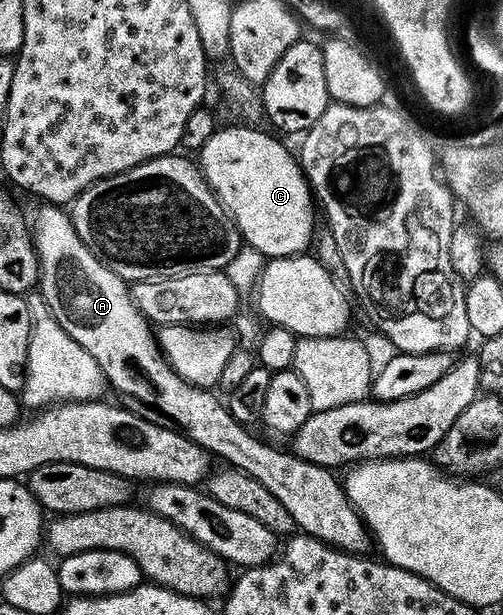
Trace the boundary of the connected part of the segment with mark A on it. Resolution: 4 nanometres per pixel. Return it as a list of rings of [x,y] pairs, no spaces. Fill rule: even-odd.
[[[39,205],[35,216],[30,216],[29,226],[39,263],[37,291],[43,295],[47,310],[53,313],[61,329],[65,329],[65,333],[69,333],[69,337],[73,337],[73,341],[77,341],[77,345],[81,345],[81,349],[85,349],[85,353],[89,353],[89,357],[97,361],[97,365],[103,371],[104,380],[110,386],[112,383],[125,398],[135,402],[133,407],[138,414],[148,419],[150,423],[178,429],[189,441],[195,442],[197,446],[207,451],[209,456],[216,460],[223,459],[219,461],[261,481],[261,485],[265,485],[265,489],[269,489],[269,493],[273,493],[273,497],[277,497],[277,501],[281,501],[281,505],[289,509],[296,528],[302,534],[312,535],[327,546],[338,547],[339,550],[348,553],[366,552],[363,550],[367,547],[367,539],[369,543],[367,524],[360,519],[359,512],[348,503],[336,472],[305,461],[290,450],[277,451],[269,444],[262,443],[257,436],[247,432],[249,430],[244,424],[234,419],[222,402],[219,404],[214,390],[195,387],[181,378],[159,350],[152,324],[131,298],[131,288],[127,280],[113,273],[113,269],[109,269],[88,249],[85,241],[81,241],[70,214],[62,206]]]

